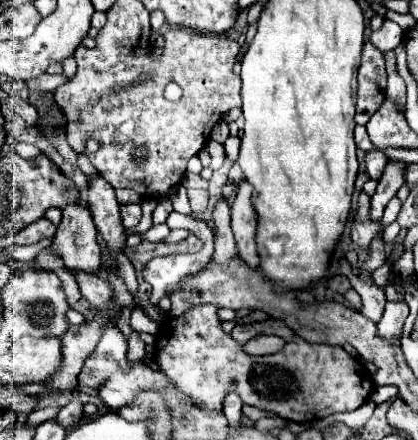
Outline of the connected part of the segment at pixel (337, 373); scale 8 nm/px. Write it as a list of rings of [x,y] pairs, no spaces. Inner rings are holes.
[[[209,303],[209,305],[195,305],[179,317],[167,317],[159,327],[165,331],[161,331],[155,341],[157,369],[173,383],[177,393],[189,397],[191,403],[203,411],[223,411],[225,395],[229,391],[237,391],[237,395],[243,399],[245,405],[271,411],[285,421],[311,423],[313,419],[321,419],[333,413],[355,411],[369,399],[371,391],[375,389],[373,375],[365,371],[363,363],[351,357],[343,347],[313,345],[303,341],[301,337],[295,337],[291,343],[285,343],[285,347],[275,355],[263,355],[263,357],[247,355],[243,347],[229,333],[223,331],[221,327],[223,321],[219,319],[217,311],[219,307]]]

